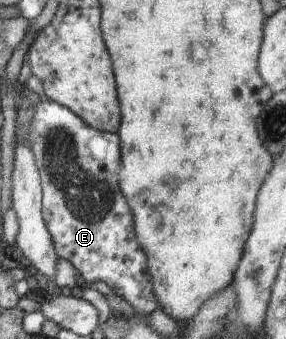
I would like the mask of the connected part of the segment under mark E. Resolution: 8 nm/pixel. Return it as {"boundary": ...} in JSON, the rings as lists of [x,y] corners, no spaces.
{"boundary":[[[42,101],[33,107],[33,119],[29,129],[27,143],[33,149],[38,172],[42,185],[42,218],[55,253],[67,261],[71,261],[80,278],[77,286],[101,281],[117,295],[125,299],[135,312],[143,317],[150,316],[160,307],[154,295],[154,283],[150,277],[149,262],[142,246],[139,245],[134,227],[134,211],[127,205],[119,185],[119,172],[121,172],[121,145],[119,137],[111,132],[96,130],[94,126],[87,125],[78,114],[73,113],[66,106],[56,101]]]}

